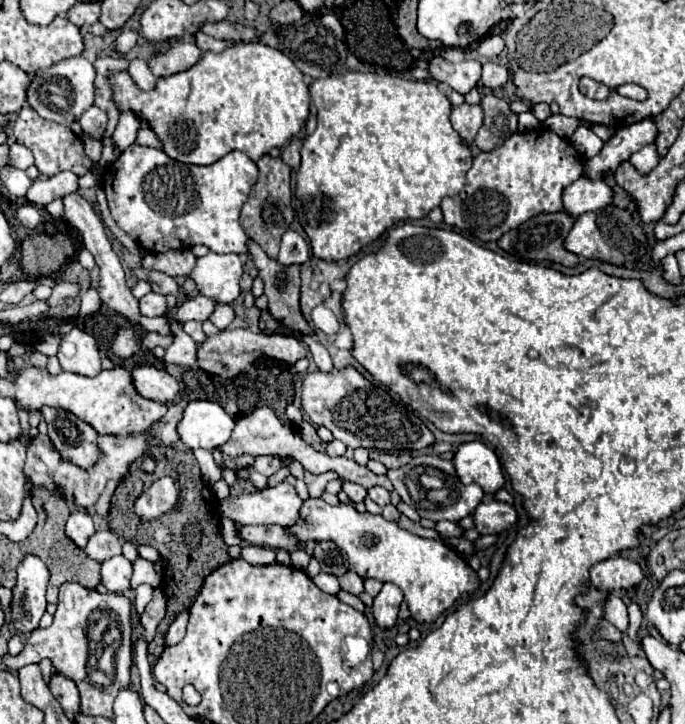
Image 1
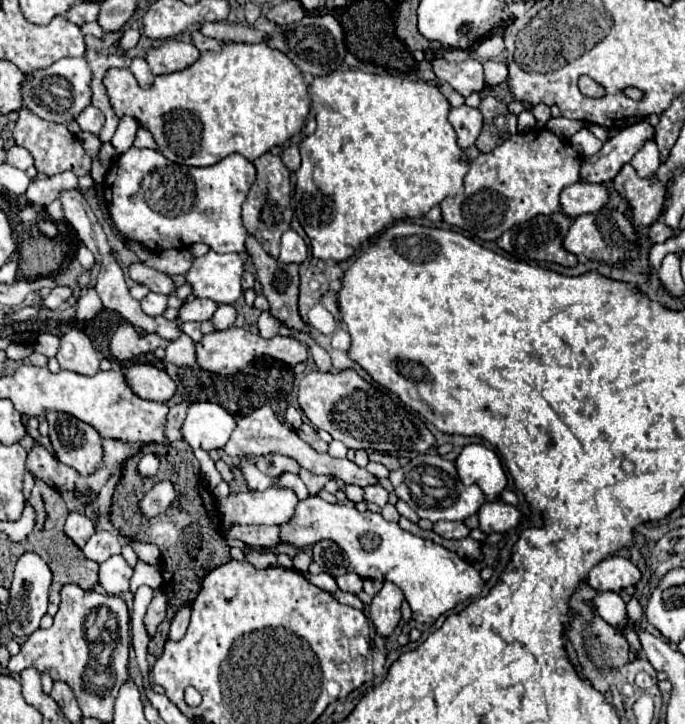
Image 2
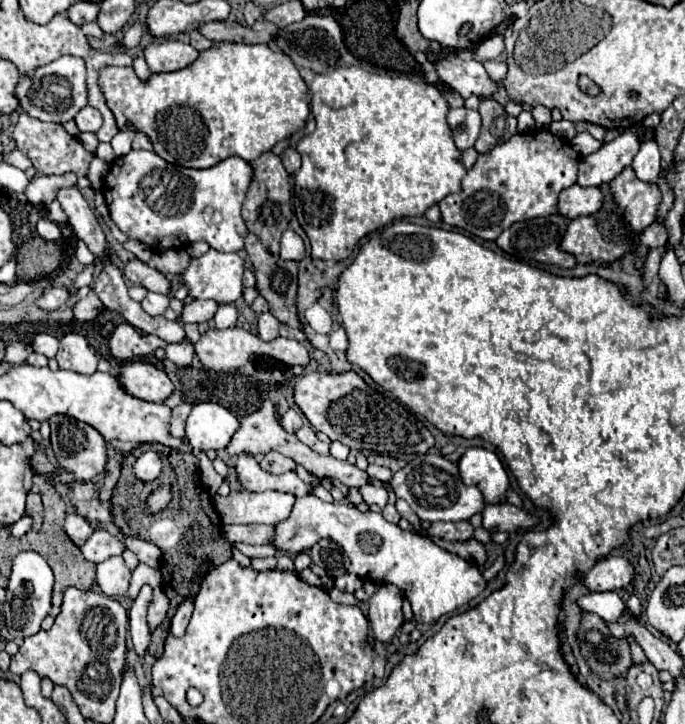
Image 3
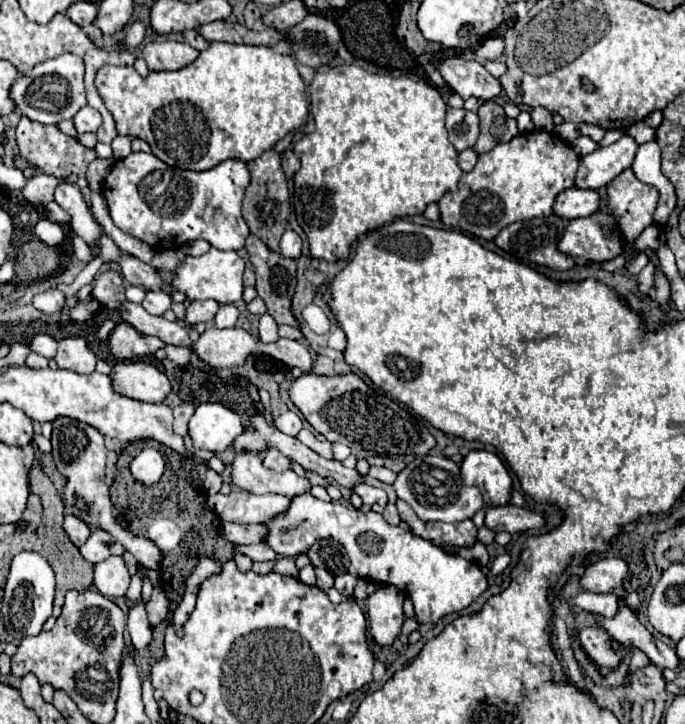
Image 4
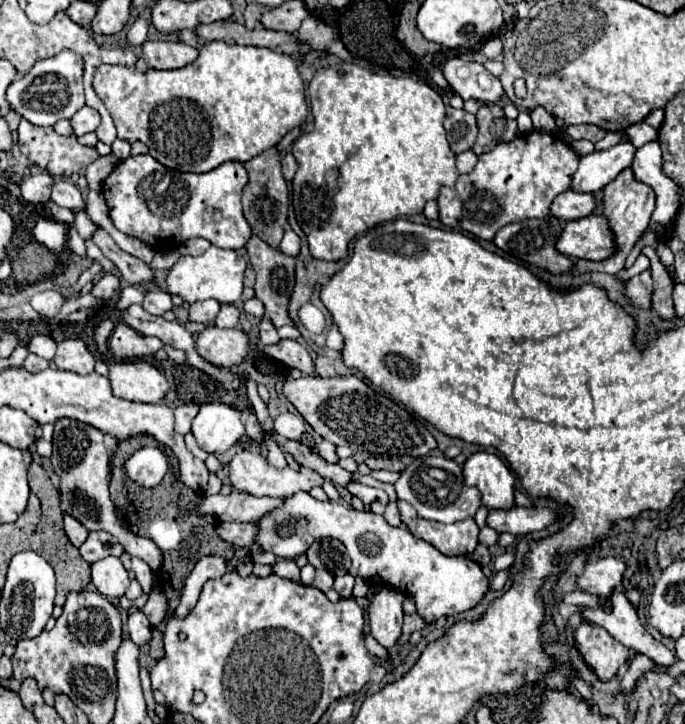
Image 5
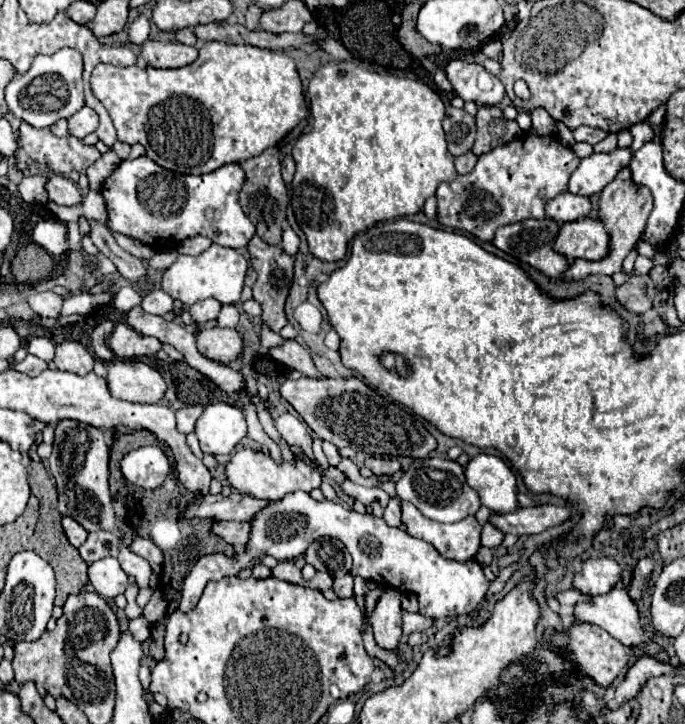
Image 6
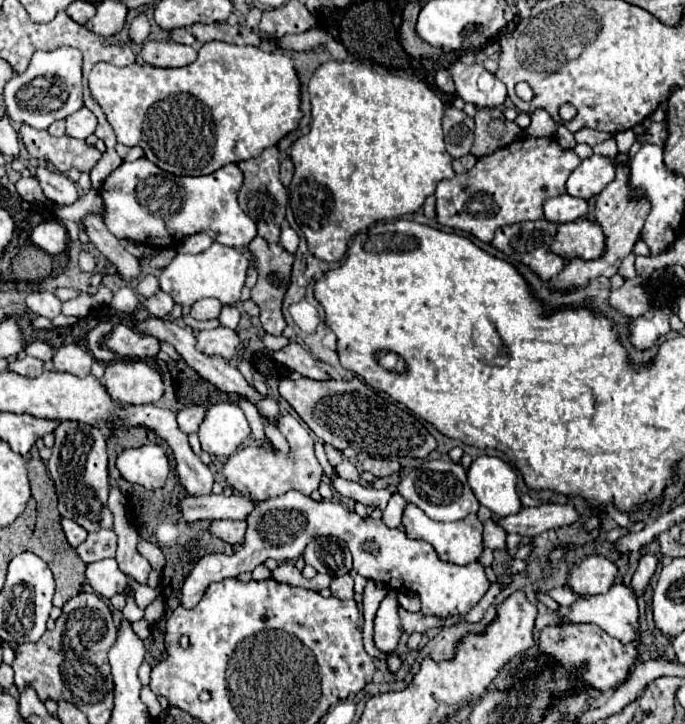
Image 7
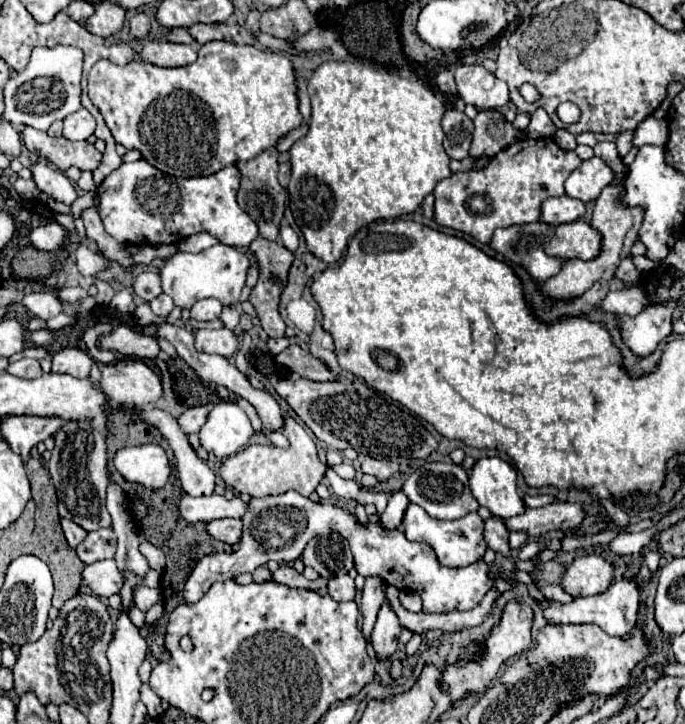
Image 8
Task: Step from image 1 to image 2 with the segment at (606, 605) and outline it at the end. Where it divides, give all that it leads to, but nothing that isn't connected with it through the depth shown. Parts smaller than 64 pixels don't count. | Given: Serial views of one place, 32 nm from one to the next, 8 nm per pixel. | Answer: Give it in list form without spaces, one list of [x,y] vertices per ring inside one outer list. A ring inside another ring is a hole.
[[[600,592],[592,600],[586,600],[586,604],[592,606],[598,612],[598,616],[604,618],[608,624],[626,624],[626,604],[616,592]]]

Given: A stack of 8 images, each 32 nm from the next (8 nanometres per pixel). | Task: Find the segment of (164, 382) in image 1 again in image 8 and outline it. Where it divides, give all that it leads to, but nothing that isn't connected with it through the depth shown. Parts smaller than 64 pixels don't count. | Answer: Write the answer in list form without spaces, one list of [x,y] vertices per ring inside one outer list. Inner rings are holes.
[[[116,360],[100,366],[100,390],[112,404],[144,408],[162,394],[160,378],[140,360]]]

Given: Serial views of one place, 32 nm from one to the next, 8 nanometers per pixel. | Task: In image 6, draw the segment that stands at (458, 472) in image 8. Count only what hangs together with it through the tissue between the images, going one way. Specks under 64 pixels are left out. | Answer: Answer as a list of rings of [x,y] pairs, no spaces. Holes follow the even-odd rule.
[[[446,458],[418,460],[396,482],[396,492],[402,500],[412,502],[426,518],[436,522],[458,522],[470,514],[476,514],[480,508],[480,498],[476,496],[476,490],[472,490],[466,484],[464,468],[458,462],[452,462]]]

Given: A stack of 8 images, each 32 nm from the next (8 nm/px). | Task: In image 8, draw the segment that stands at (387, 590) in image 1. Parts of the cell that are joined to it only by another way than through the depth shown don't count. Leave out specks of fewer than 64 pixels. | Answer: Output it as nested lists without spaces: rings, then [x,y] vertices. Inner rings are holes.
[[[384,602],[378,612],[378,620],[374,624],[374,632],[370,638],[378,660],[390,660],[394,656],[398,636],[400,636],[400,622],[390,604]]]

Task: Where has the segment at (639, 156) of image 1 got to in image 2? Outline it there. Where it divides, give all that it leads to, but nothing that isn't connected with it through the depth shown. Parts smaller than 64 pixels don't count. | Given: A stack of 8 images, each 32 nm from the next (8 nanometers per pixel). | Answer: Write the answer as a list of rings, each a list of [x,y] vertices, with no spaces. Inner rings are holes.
[[[648,140],[630,162],[640,178],[652,178],[660,166],[660,152],[654,140]]]

